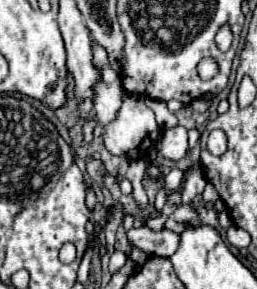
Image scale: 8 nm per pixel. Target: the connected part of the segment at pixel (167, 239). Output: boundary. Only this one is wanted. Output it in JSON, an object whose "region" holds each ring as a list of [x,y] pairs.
{"region":[[[142,226],[142,228],[132,228],[128,234],[128,240],[130,244],[138,246],[140,250],[144,250],[148,256],[164,256],[164,258],[170,258],[176,248],[178,248],[178,234],[170,232],[170,230],[152,230],[148,226]]]}

